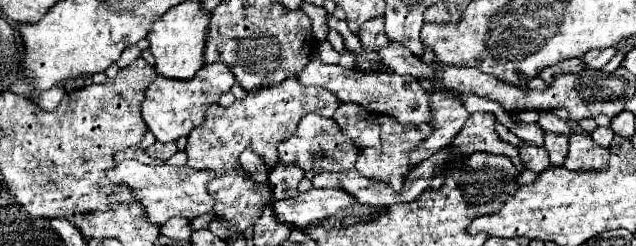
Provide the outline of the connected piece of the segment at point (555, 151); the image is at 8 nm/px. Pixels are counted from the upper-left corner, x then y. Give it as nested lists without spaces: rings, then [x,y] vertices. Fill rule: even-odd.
[[[544,132],[544,148],[550,154],[550,162],[554,166],[562,166],[564,158],[566,158],[566,146],[568,146],[568,138],[564,134],[554,134],[554,132]]]

